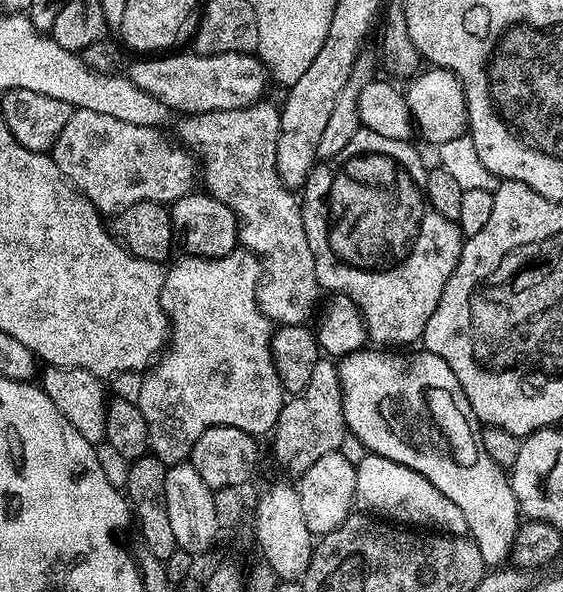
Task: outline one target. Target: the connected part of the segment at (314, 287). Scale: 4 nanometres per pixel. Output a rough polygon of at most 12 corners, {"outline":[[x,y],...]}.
{"outline":[[280,107],[184,115],[203,190],[234,212],[276,325],[321,302]]}

